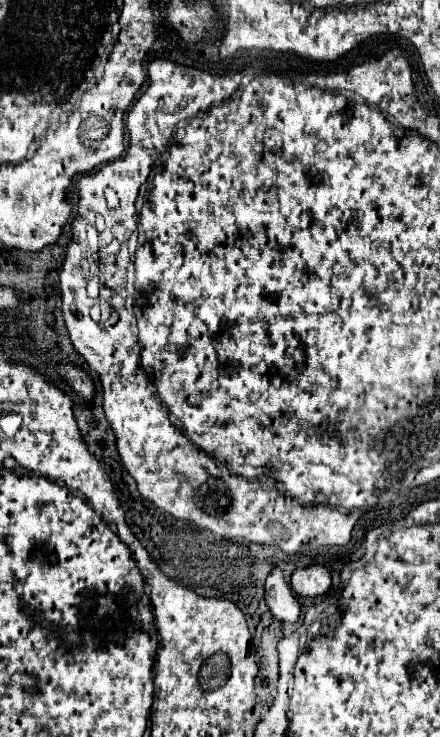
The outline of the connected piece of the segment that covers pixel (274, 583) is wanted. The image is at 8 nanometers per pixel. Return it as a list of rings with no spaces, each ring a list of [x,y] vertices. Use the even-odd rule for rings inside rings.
[[[273,568],[273,572],[267,576],[265,602],[271,614],[281,622],[293,624],[299,620],[299,602],[291,594],[291,586],[285,582],[283,572],[279,568]]]

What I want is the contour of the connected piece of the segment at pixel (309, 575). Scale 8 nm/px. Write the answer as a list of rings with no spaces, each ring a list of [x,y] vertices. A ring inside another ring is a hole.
[[[309,566],[293,572],[291,586],[301,596],[323,596],[331,586],[331,576],[323,566]]]

